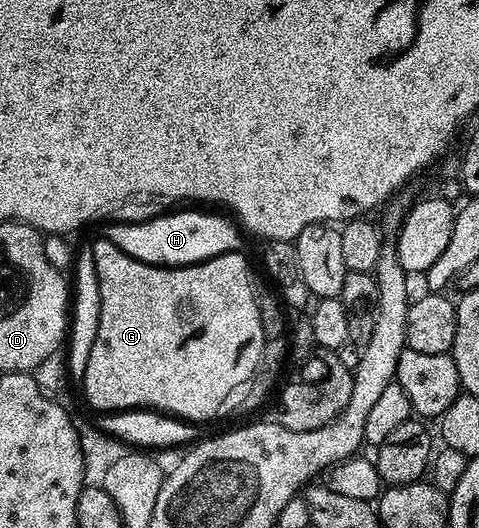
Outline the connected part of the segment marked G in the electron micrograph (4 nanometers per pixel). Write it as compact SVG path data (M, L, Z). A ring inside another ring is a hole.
M98 236L97 242L91 245L94 255L95 275L98 276L99 295L101 296L101 310L99 311L99 329L95 336L94 346L91 348L83 386L85 397L100 411L122 410L156 410L187 422L202 423L208 417L213 417L221 409L221 404L238 390L249 384L253 373L257 370L260 353L265 343L265 332L259 315L259 307L255 299L255 282L249 274L249 261L244 252L230 252L212 258L210 261L199 262L196 265L178 265L166 267L164 265L149 265L147 262L136 261L131 255L125 254L104 236Z

